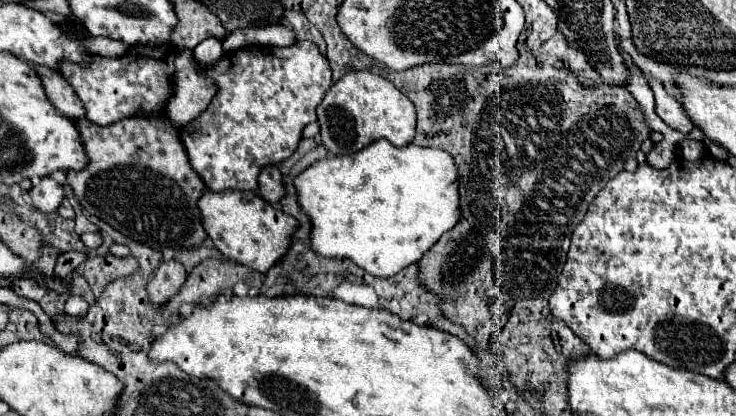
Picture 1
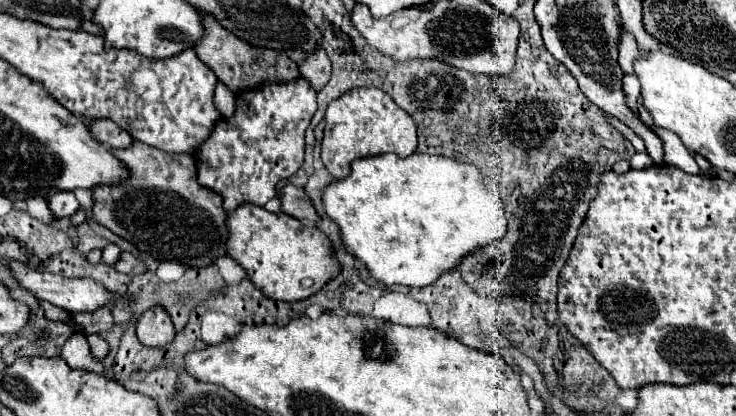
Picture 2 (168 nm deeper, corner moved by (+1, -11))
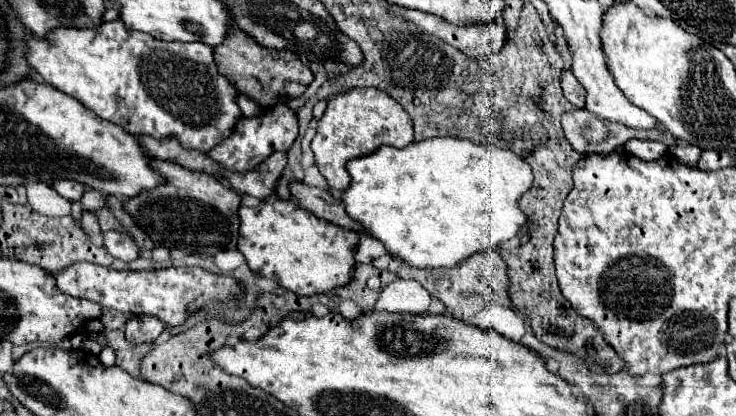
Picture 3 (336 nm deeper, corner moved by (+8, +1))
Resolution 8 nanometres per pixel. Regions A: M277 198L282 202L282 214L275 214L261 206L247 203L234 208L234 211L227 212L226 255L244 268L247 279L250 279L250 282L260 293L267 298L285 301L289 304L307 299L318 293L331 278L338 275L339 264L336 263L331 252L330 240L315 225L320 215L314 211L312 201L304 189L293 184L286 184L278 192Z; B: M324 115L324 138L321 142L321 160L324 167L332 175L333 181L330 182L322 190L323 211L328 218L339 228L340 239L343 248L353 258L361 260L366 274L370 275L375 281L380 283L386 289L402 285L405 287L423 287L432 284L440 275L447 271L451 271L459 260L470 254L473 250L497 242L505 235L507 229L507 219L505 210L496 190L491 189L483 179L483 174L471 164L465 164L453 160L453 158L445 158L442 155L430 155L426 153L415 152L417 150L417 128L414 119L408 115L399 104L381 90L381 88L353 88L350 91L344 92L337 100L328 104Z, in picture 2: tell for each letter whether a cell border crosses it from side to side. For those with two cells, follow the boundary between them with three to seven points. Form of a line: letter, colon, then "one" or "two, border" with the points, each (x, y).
A: two, border (283, 213), (299, 219), (314, 223)
B: two, border (414, 150), (405, 157), (390, 152), (357, 157), (350, 164), (346, 177), (333, 179)

